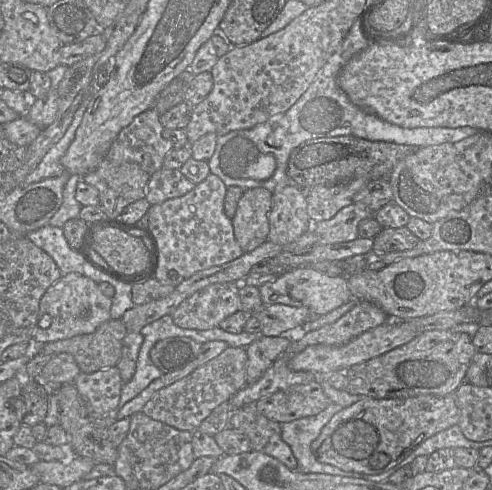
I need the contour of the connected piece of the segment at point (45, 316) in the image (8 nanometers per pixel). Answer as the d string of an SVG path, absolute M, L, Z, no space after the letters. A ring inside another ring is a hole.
M68 273L52 284L39 303L38 323L32 338L33 346L77 335L93 333L100 325L110 320L111 298L105 296L98 284L78 273Z

